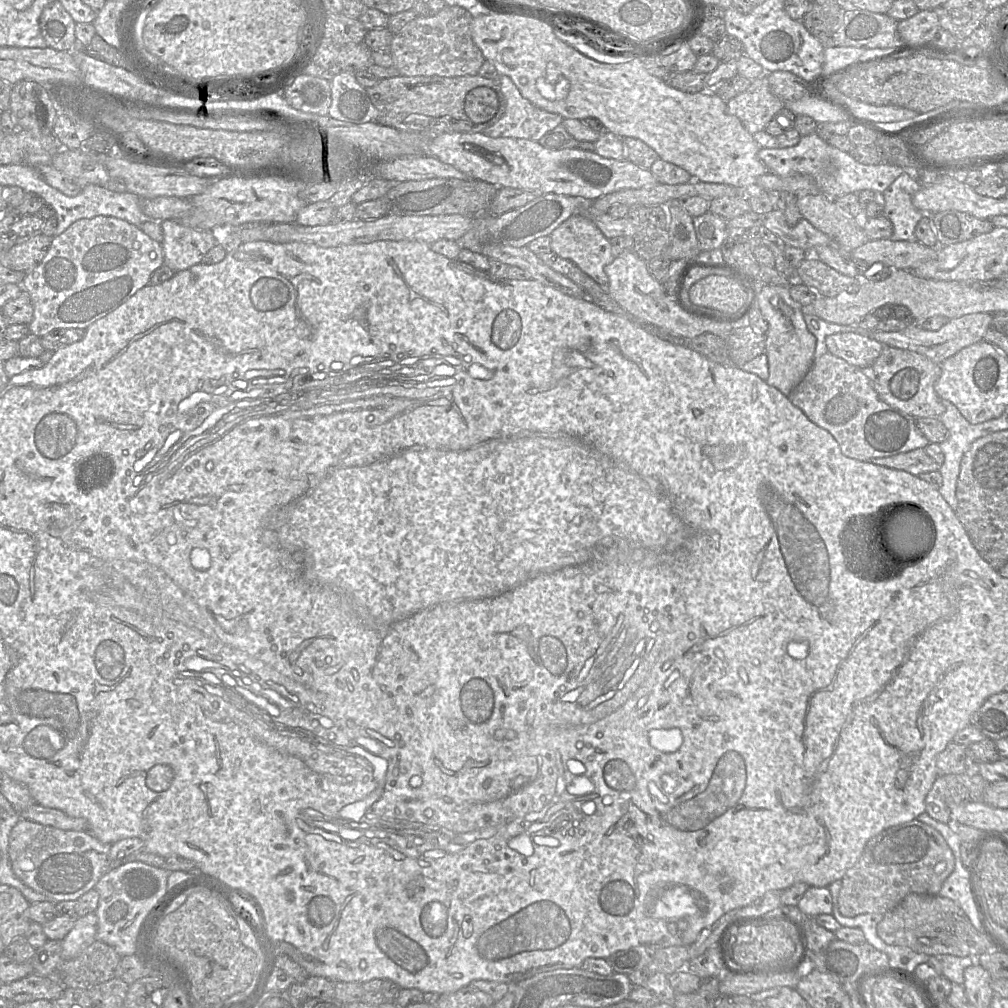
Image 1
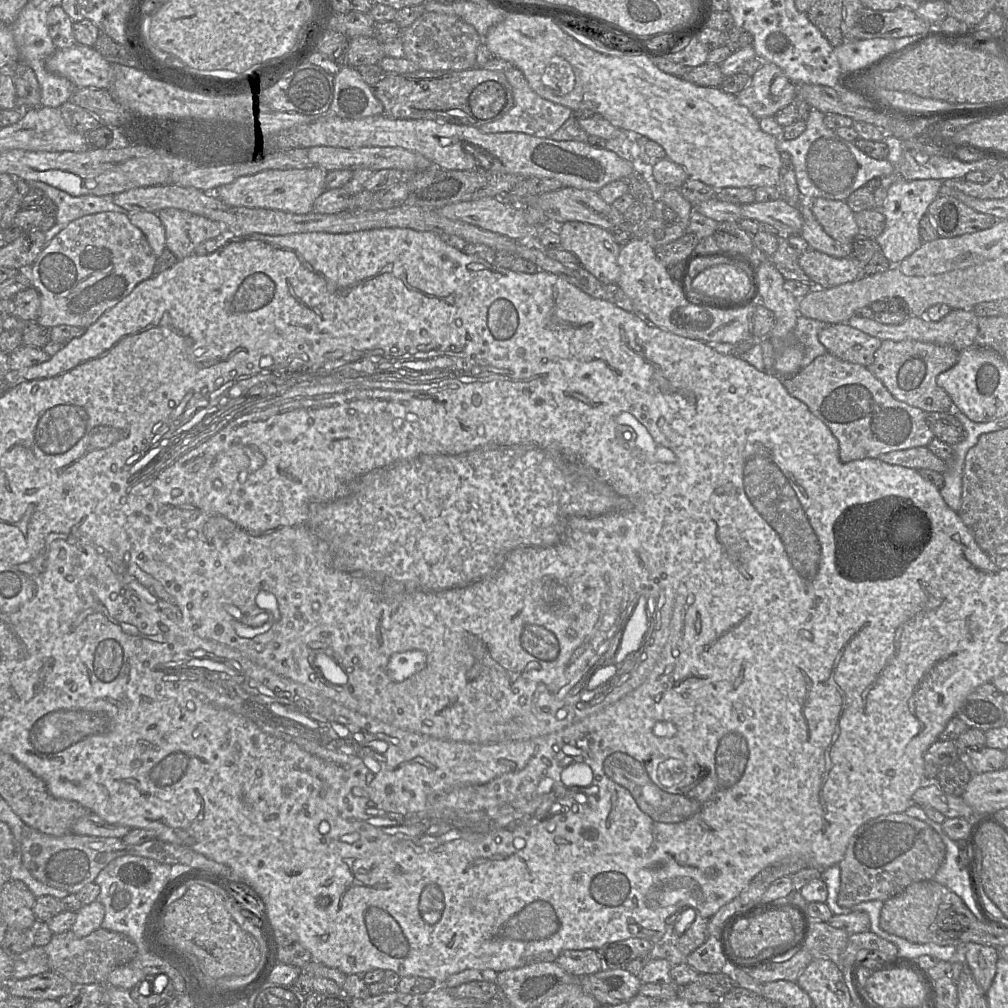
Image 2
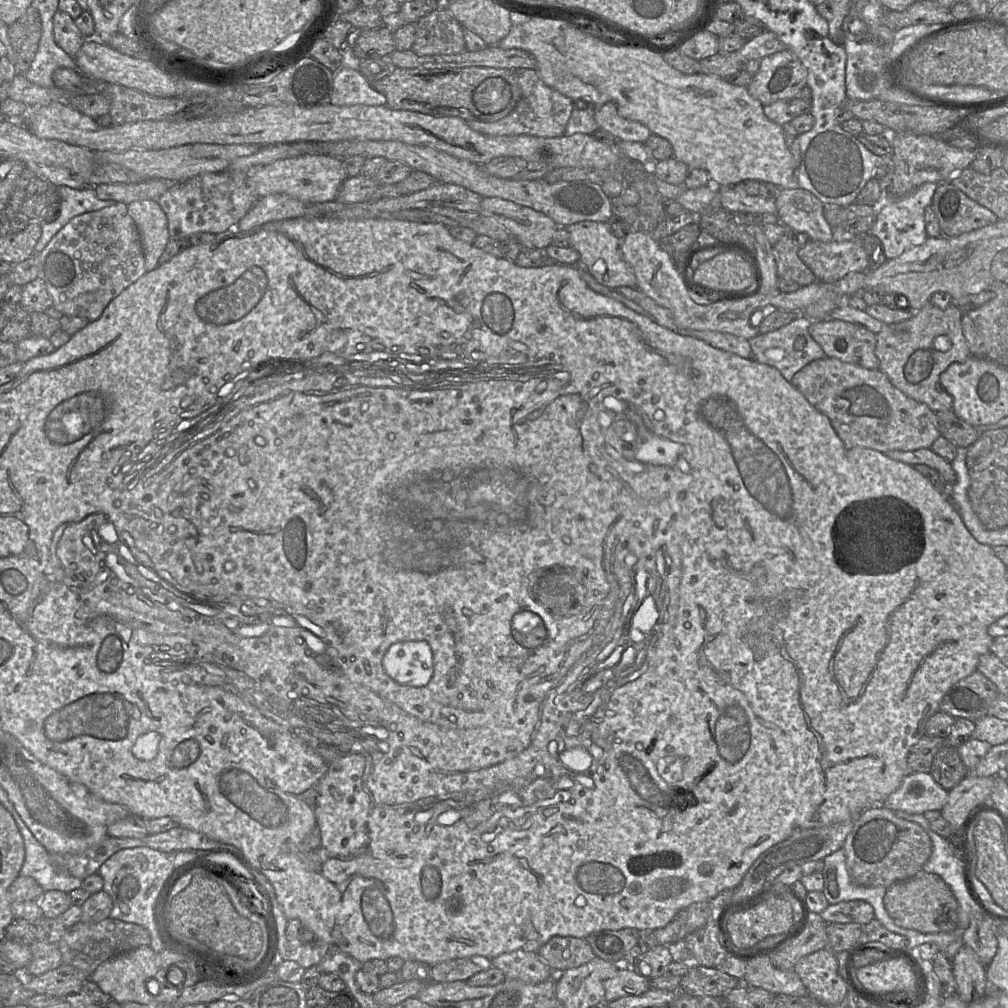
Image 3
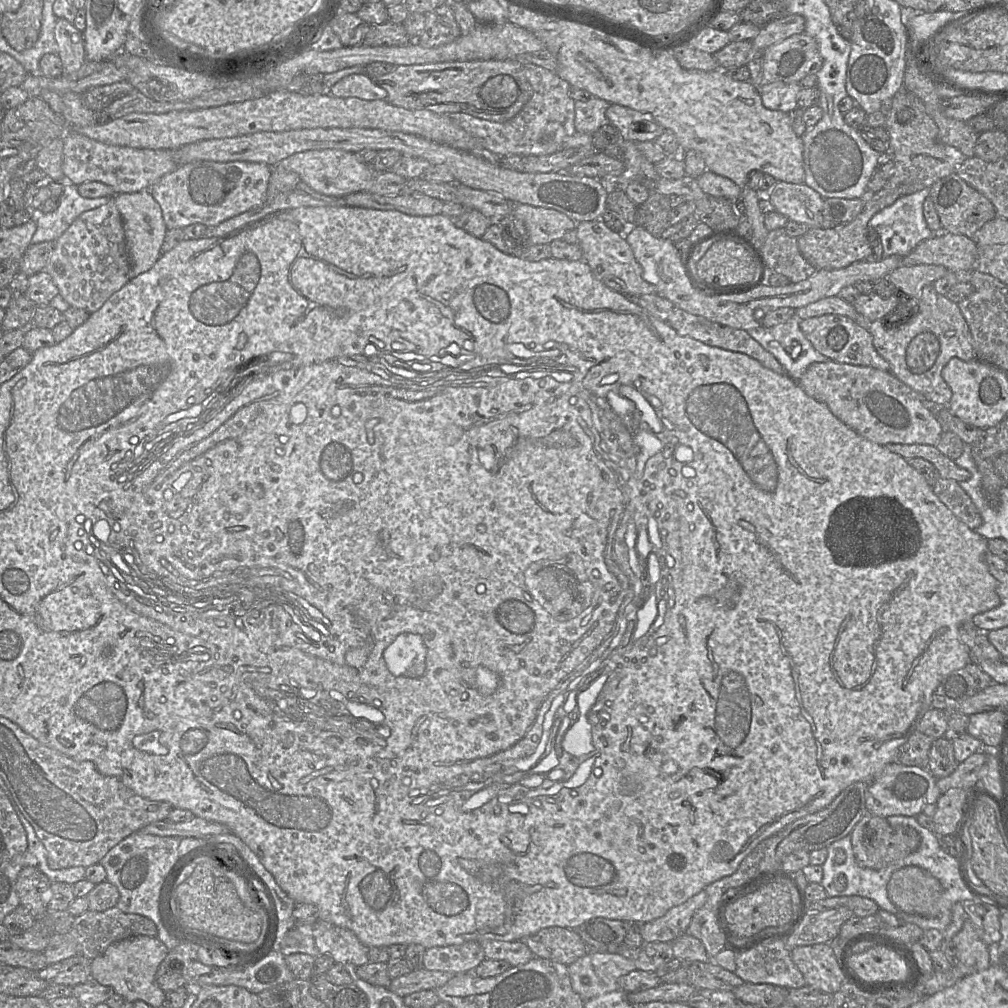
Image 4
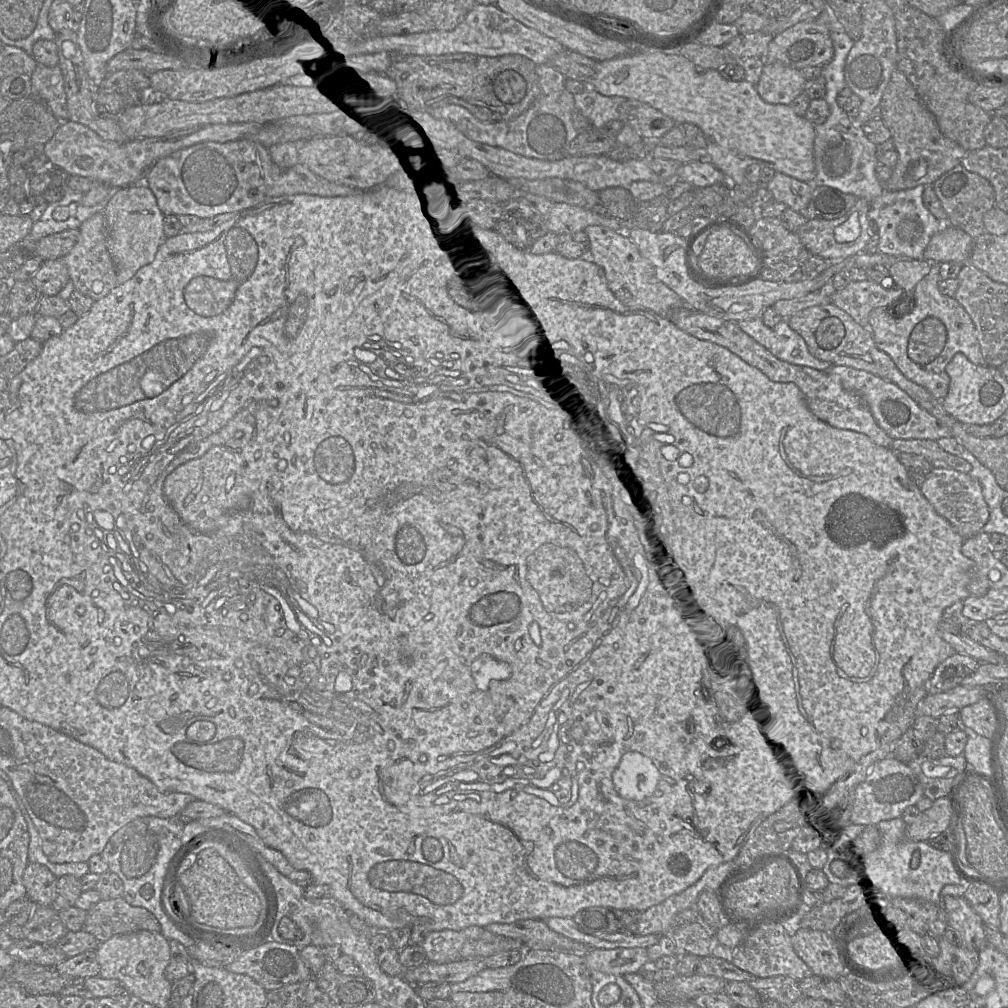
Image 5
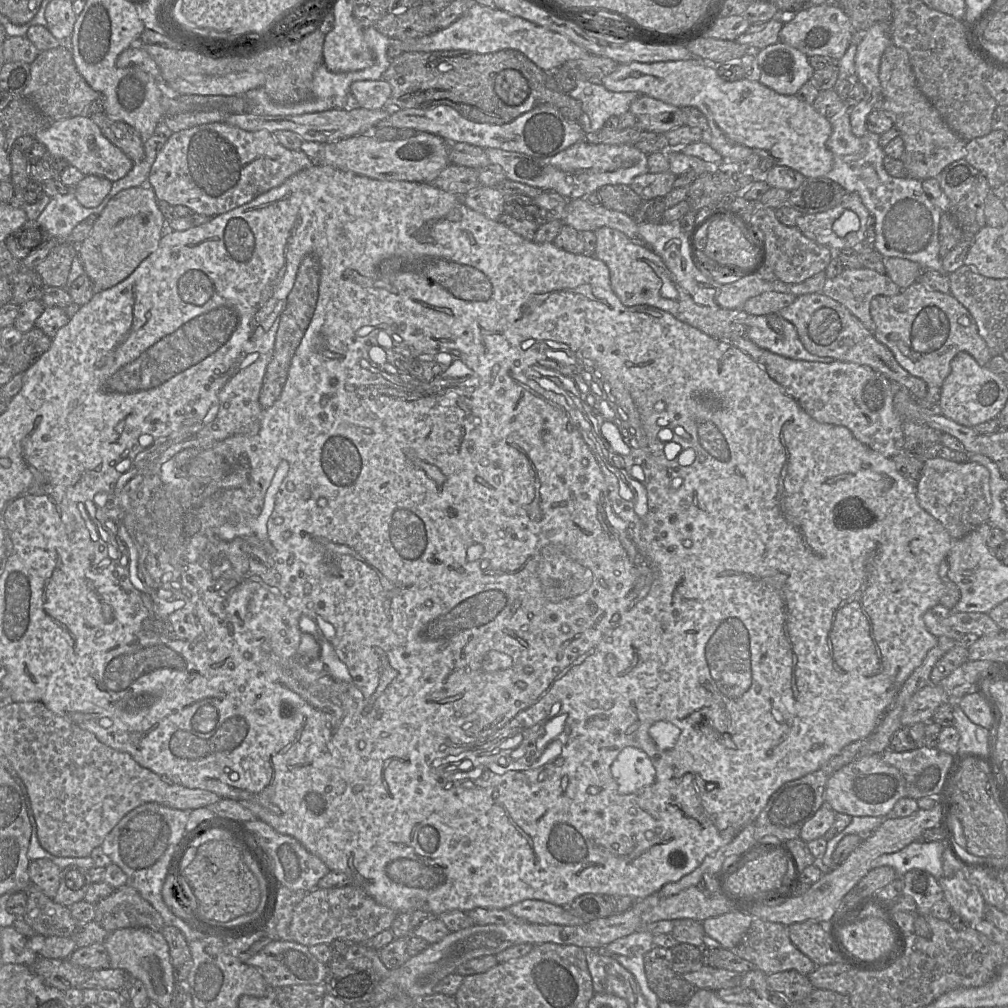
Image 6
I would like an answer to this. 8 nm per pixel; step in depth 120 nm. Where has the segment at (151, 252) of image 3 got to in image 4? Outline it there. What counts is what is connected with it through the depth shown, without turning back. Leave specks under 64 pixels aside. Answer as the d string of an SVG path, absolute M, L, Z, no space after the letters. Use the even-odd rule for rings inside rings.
M149 189L134 193L119 193L112 197L121 215L125 233L127 253L130 260L130 277L148 271L161 256L161 248L167 232L159 203Z

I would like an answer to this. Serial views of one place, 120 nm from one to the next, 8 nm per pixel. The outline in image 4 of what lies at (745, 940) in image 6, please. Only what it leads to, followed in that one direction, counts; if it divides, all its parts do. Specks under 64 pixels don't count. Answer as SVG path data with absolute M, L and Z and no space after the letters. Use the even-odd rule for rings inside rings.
M767 940L736 955L734 973L751 984L771 984L787 989L807 985L784 940Z

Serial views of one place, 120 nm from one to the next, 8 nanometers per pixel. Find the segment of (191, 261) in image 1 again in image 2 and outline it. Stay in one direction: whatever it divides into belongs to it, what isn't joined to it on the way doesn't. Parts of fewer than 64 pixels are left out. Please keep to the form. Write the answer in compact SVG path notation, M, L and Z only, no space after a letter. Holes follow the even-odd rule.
M166 208L160 210L158 216L164 226L166 236L166 248L169 249L178 259L184 259L194 254L195 248L202 242L217 238L223 233L223 225L205 217L192 214L187 211Z

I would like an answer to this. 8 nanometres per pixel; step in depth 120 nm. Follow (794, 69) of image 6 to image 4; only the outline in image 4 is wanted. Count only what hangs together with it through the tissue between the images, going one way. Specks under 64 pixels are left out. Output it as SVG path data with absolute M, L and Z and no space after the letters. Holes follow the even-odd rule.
M774 82L762 85L758 90L766 108L790 113L797 108L797 95L801 88L799 82Z

